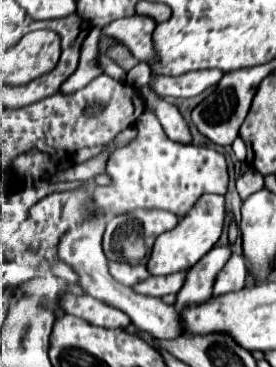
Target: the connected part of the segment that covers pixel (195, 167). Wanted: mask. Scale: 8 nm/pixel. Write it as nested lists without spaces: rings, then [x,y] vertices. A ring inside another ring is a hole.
[[[148,110],[136,120],[136,130],[138,136],[128,146],[114,150],[106,162],[110,184],[96,186],[92,192],[94,202],[104,214],[118,216],[136,208],[162,208],[182,218],[202,194],[226,194],[228,166],[220,152],[206,146],[172,142],[164,134],[158,118]]]

